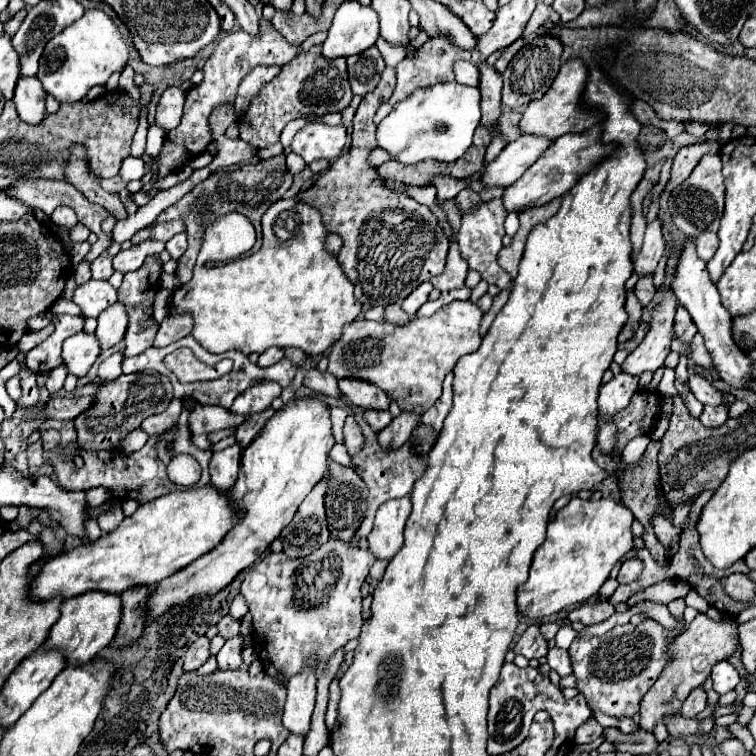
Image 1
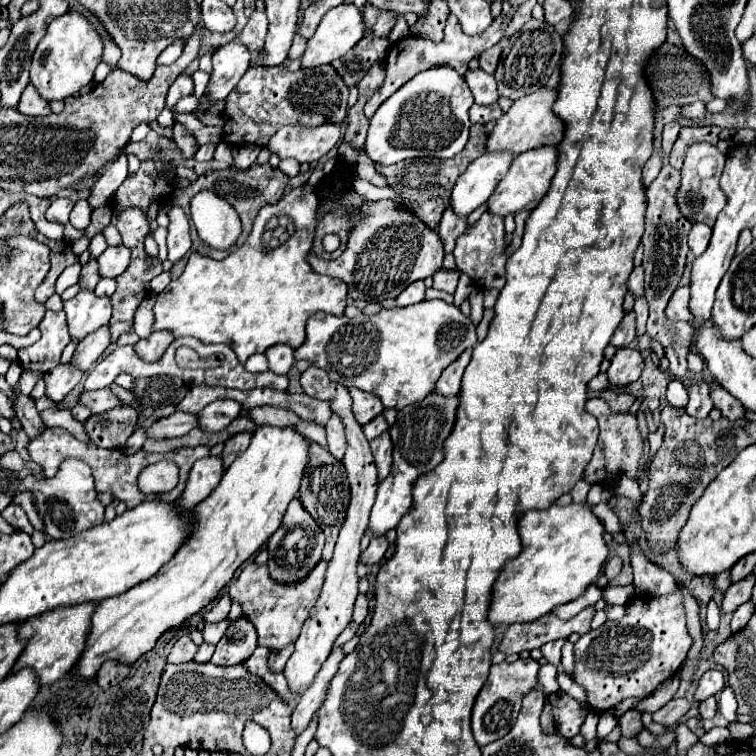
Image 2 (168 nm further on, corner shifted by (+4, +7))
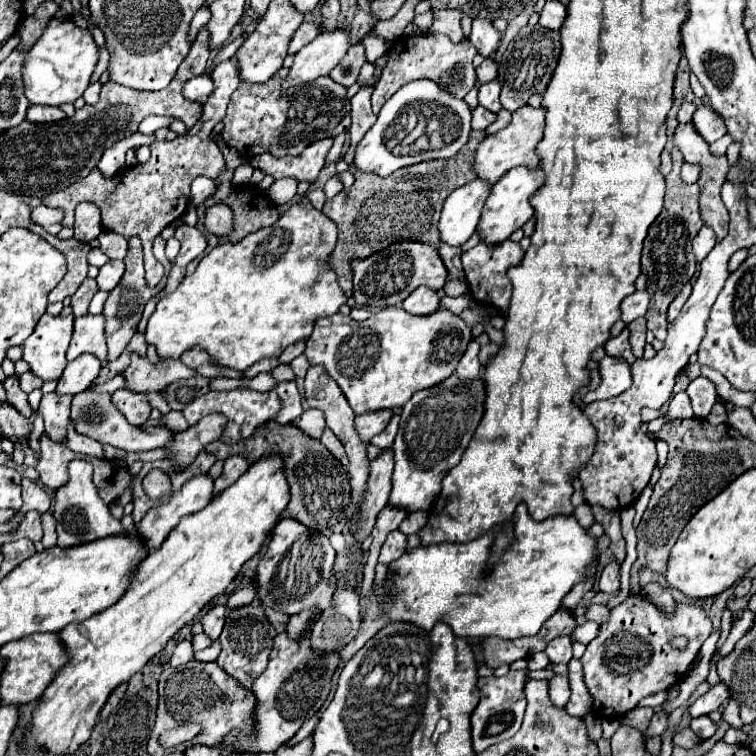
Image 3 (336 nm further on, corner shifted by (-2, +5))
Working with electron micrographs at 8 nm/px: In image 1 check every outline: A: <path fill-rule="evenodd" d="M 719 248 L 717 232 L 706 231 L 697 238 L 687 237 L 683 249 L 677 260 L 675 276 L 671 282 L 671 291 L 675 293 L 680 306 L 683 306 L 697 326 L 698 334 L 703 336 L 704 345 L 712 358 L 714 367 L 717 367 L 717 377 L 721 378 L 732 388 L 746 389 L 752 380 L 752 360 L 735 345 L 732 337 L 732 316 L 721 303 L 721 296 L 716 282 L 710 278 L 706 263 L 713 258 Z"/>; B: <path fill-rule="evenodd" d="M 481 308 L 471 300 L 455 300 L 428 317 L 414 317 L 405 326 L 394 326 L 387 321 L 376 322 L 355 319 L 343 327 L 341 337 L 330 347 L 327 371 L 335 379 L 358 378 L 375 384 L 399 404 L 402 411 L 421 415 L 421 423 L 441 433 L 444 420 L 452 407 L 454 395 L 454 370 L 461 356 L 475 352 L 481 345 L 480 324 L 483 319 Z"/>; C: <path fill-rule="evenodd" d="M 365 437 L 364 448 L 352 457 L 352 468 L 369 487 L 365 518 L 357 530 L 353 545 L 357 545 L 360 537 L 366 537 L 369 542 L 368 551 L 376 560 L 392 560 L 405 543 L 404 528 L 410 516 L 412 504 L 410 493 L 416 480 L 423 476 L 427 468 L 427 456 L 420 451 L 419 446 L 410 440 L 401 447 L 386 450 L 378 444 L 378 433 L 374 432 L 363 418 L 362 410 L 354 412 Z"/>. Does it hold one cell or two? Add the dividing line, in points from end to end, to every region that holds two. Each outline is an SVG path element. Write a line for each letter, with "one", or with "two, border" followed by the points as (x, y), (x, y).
A: two, border (694, 238), (696, 254), (706, 262)
B: two, border (451, 373), (444, 378), (441, 384), (440, 396), (421, 415)
C: two, border (409, 495), (385, 501), (376, 510), (372, 527), (366, 537)

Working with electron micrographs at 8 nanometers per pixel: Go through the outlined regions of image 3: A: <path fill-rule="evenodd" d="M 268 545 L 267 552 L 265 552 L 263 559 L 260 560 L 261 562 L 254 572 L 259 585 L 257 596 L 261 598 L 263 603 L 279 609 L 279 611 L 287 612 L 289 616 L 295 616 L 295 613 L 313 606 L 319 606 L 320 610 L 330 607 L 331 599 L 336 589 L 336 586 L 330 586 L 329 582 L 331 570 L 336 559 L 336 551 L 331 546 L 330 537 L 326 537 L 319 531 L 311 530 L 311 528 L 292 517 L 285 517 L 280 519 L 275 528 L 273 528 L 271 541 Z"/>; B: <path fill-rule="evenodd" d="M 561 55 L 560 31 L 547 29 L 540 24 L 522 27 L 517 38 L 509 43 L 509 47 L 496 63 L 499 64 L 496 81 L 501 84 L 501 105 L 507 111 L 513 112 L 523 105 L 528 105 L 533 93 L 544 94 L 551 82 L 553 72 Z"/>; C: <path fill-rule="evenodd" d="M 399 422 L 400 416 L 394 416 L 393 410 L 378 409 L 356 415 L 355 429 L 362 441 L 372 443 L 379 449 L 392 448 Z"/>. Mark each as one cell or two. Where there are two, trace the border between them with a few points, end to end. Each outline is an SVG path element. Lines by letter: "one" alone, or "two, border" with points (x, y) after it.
A: one
B: one
C: two, border (393, 415), (382, 429), (370, 442)

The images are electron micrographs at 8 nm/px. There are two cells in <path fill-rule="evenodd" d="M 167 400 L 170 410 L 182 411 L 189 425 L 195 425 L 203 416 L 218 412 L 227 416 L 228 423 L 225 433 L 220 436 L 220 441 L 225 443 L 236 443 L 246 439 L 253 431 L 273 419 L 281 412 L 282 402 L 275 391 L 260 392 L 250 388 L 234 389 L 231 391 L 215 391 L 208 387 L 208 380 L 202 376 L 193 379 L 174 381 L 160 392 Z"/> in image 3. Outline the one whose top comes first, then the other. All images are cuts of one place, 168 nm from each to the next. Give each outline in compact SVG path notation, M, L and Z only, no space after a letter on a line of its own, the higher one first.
M197 376L193 379L174 381L162 389L160 393L167 400L170 410L182 411L184 406L209 391L208 380Z
M241 388L231 391L210 390L205 395L199 396L198 399L184 406L182 414L187 419L186 421L189 425L195 425L195 423L198 423L207 414L214 412L223 413L223 415L227 416L228 423L225 433L220 436L220 441L232 444L250 437L259 425L273 419L281 412L281 409L282 402L280 402L275 391L260 392L251 390L250 388Z

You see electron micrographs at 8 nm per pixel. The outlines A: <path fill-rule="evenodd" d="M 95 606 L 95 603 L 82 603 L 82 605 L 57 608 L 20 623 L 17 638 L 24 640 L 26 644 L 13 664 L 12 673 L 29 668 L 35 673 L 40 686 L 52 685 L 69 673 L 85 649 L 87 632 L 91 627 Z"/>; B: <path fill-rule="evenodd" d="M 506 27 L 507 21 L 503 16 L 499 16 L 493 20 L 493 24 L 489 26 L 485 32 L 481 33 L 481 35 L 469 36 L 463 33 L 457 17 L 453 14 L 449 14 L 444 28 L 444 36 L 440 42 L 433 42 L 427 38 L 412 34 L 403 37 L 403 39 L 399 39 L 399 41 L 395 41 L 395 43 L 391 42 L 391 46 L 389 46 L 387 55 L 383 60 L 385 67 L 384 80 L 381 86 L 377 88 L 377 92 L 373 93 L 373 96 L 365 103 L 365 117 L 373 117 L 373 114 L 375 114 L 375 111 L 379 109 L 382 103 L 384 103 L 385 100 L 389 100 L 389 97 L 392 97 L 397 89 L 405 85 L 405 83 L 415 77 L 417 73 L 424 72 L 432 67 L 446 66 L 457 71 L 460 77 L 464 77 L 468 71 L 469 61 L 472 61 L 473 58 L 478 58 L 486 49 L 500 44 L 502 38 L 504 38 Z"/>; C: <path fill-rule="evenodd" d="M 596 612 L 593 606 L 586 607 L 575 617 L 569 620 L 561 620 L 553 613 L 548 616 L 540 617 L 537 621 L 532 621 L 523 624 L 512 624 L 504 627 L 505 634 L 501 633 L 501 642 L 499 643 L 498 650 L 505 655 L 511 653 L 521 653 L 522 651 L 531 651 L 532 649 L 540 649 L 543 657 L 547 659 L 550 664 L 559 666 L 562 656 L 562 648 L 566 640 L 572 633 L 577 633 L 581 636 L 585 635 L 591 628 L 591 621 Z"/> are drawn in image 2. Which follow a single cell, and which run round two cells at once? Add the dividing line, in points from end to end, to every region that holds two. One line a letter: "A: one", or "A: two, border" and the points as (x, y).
A: one
B: one
C: two, border (565, 640), (557, 638), (545, 642), (539, 648)

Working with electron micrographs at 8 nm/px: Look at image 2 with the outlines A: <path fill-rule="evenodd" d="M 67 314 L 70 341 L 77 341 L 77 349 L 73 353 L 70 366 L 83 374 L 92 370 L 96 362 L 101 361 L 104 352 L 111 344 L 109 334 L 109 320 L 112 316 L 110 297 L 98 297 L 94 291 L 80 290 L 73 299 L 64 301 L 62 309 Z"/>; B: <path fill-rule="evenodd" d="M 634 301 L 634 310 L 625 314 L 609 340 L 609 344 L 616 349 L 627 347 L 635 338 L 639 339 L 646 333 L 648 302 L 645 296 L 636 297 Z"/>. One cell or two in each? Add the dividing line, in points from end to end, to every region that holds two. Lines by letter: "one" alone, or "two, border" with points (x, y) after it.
A: two, border (107, 325), (104, 324), (90, 332), (78, 343)
B: two, border (634, 310), (635, 324), (636, 337)

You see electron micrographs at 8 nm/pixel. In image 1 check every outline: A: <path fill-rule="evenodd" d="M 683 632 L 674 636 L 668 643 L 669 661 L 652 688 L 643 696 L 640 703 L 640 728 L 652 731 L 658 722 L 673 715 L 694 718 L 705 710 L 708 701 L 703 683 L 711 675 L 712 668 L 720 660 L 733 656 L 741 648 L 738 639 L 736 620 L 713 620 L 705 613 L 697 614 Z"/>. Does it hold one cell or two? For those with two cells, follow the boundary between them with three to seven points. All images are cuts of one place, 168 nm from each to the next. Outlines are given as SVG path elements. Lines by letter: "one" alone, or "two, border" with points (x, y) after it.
A: two, border (702, 685), (697, 685), (688, 694), (681, 705), (681, 713)

